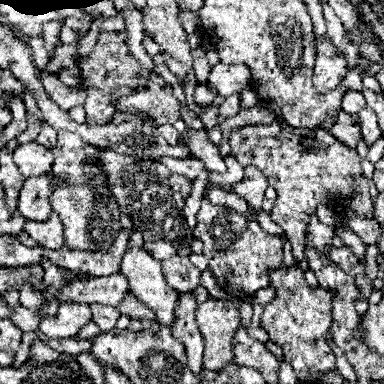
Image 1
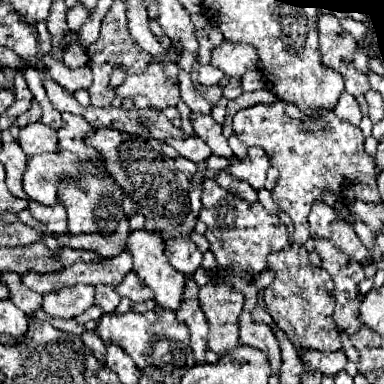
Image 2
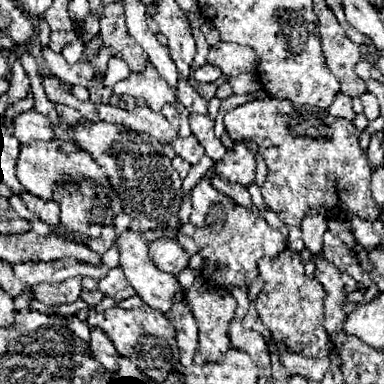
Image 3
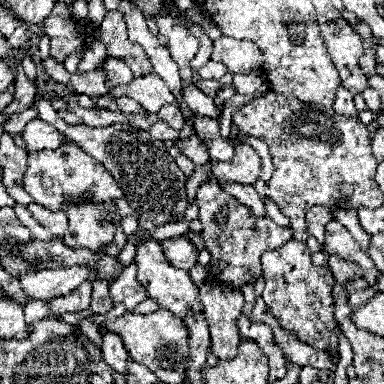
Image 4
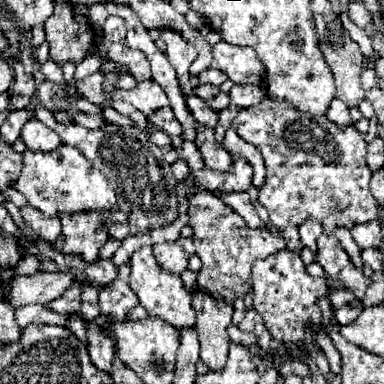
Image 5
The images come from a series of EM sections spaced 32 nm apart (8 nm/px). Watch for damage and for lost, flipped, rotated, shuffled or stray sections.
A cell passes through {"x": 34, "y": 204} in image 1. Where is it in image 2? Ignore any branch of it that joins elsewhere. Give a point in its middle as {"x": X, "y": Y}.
{"x": 44, "y": 174}

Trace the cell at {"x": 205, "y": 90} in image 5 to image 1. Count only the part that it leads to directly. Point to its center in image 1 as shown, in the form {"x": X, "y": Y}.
{"x": 210, "y": 114}

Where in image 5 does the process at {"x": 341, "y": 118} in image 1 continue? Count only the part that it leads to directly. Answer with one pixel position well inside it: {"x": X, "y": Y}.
{"x": 337, "y": 112}

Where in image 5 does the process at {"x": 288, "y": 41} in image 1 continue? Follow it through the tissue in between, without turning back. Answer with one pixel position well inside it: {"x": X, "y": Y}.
{"x": 271, "y": 12}

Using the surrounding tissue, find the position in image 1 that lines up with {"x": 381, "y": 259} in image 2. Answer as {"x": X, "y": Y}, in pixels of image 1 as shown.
{"x": 377, "y": 277}

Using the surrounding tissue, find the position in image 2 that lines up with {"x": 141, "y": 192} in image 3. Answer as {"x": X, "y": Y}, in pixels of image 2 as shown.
{"x": 147, "y": 190}

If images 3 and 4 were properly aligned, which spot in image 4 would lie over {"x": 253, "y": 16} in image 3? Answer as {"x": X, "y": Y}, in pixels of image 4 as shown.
{"x": 253, "y": 11}

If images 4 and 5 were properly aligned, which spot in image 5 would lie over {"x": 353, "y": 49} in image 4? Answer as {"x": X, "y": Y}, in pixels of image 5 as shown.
{"x": 352, "y": 62}

